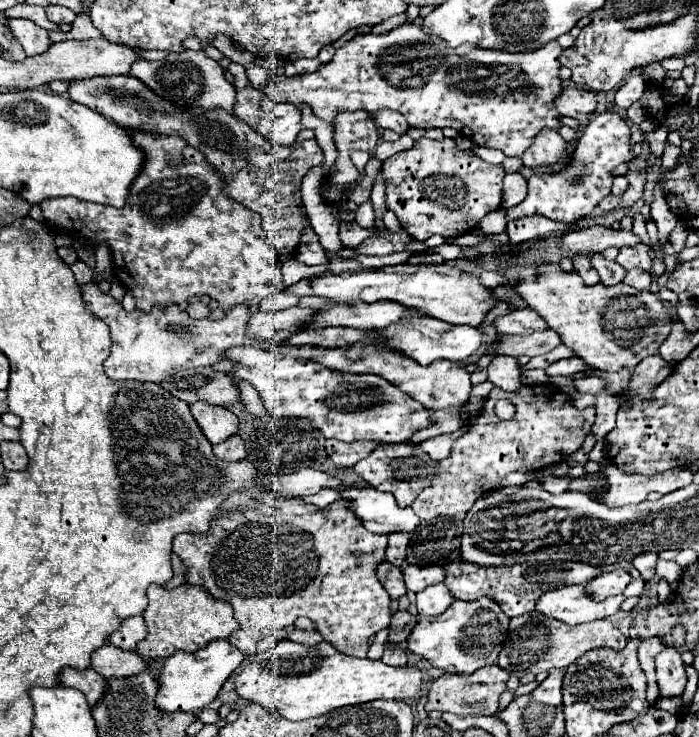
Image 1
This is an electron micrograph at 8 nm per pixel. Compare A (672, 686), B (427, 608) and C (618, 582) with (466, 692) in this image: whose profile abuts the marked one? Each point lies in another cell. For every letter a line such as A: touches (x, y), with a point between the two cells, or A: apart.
A: apart
B: apart
C: apart

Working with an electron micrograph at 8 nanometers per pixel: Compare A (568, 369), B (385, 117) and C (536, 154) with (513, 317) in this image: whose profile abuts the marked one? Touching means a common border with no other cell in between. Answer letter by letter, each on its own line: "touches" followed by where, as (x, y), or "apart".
A: apart
B: apart
C: apart

